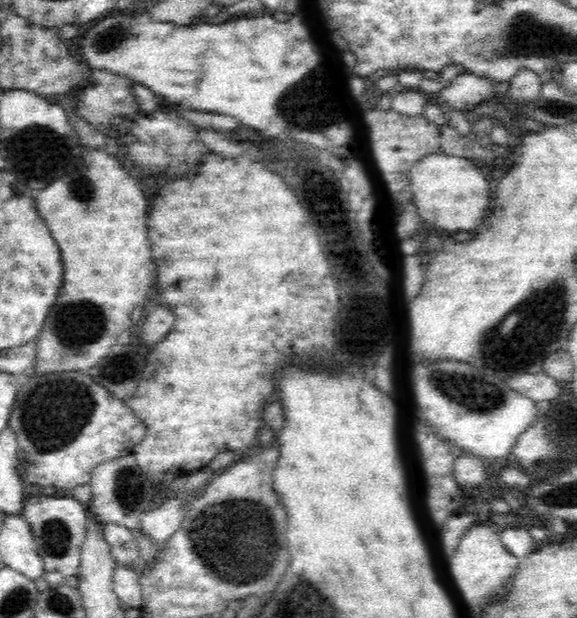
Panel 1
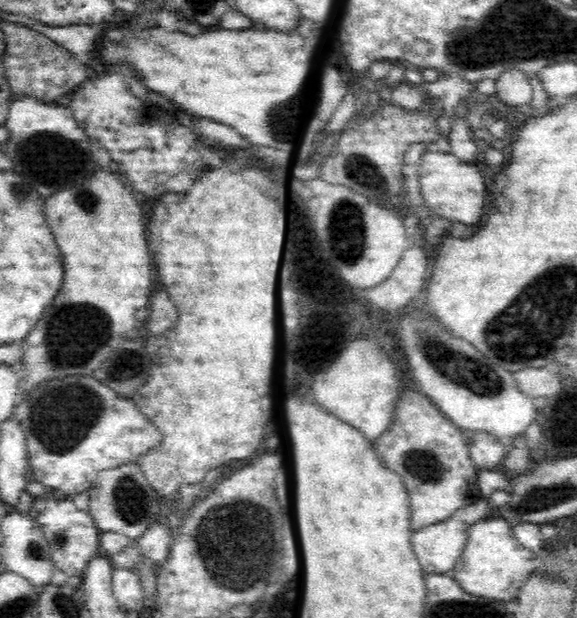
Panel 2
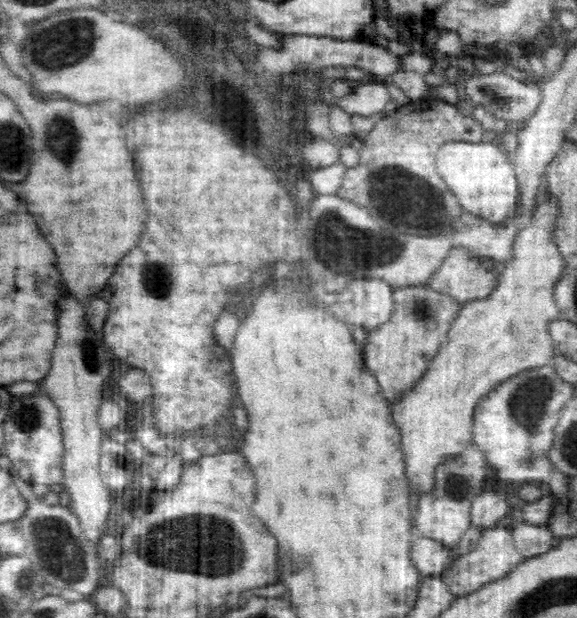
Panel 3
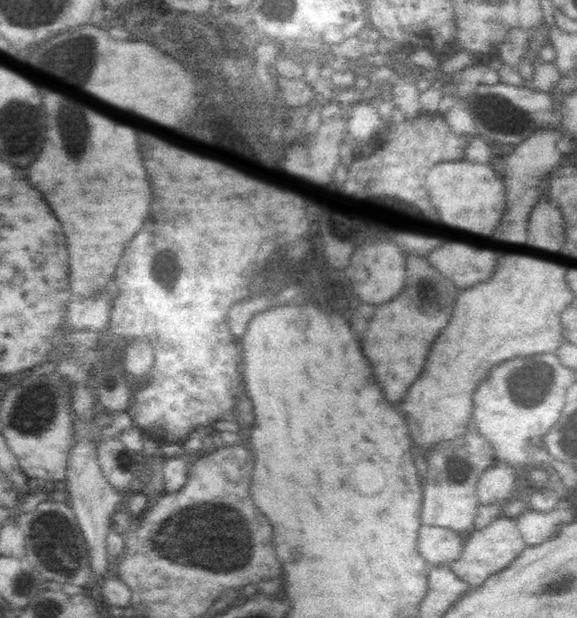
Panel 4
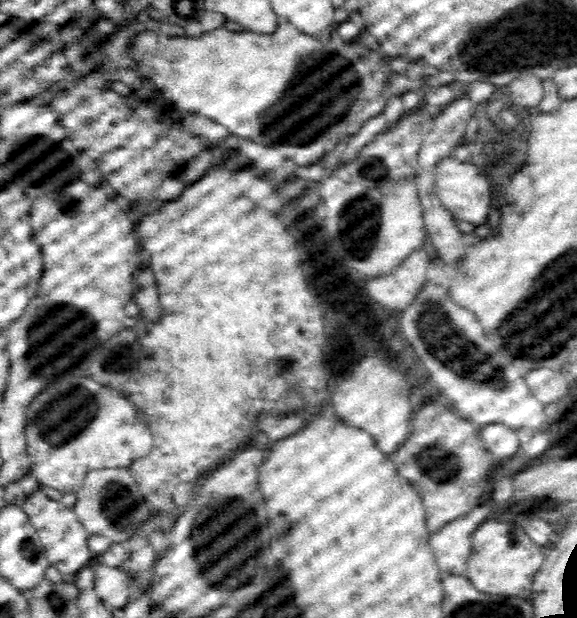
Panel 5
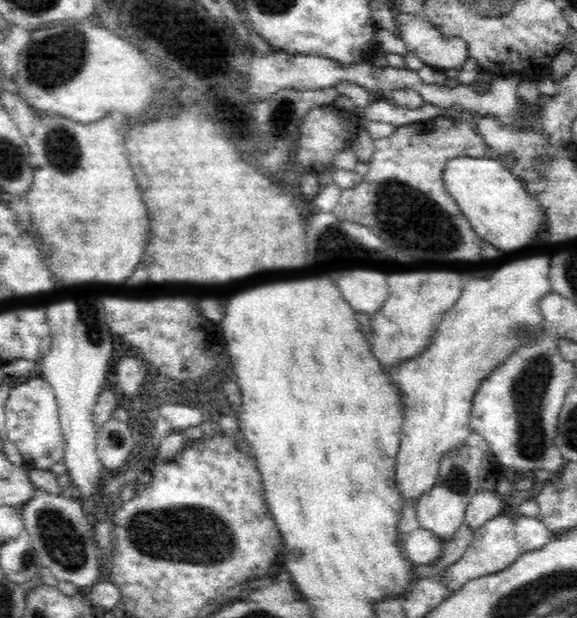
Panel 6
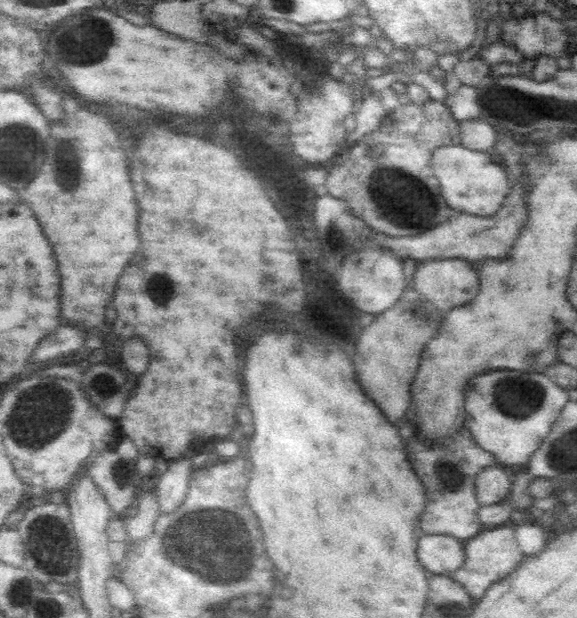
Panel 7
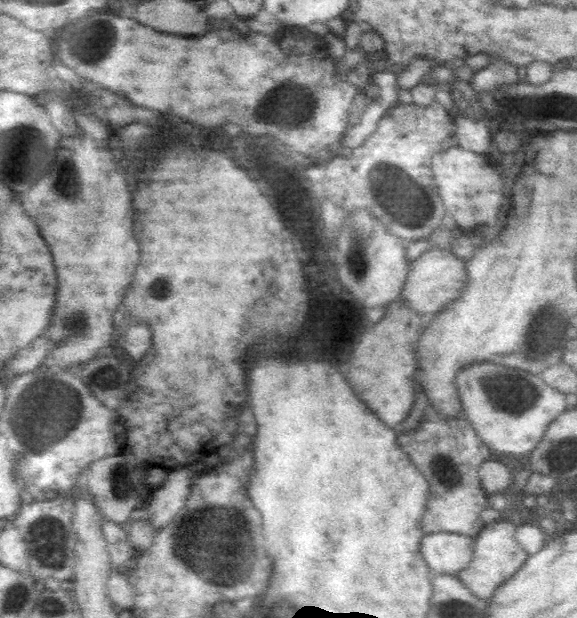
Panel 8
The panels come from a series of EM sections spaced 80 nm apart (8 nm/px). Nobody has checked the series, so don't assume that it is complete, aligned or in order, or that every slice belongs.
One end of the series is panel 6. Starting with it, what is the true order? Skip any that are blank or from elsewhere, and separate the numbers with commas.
6, 3, 4, 7, 8, 1, 2, 5

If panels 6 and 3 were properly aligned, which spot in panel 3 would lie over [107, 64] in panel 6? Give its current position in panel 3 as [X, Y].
[105, 50]

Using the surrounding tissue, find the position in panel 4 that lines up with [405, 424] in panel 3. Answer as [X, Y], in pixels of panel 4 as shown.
[409, 414]

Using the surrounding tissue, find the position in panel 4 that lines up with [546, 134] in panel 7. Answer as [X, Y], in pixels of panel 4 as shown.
[542, 146]

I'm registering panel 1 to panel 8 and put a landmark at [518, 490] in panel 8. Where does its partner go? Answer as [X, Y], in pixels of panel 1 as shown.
[497, 496]

